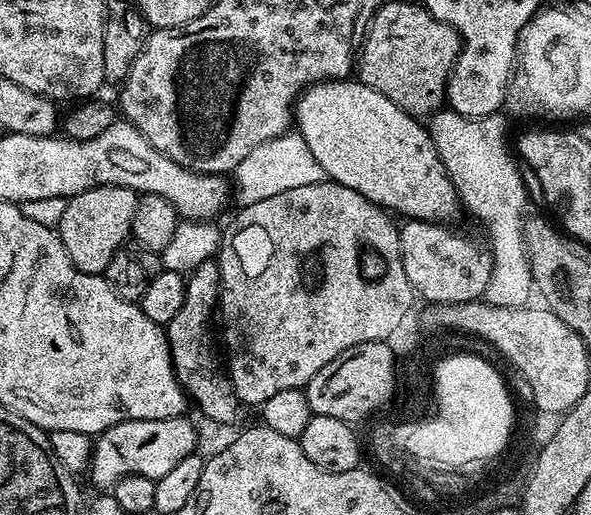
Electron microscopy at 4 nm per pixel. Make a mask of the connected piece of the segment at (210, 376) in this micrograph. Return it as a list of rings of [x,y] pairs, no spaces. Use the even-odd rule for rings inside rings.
[[[217,260],[205,261],[192,270],[185,278],[184,303],[180,303],[176,316],[164,328],[174,374],[193,408],[195,405],[208,420],[215,421],[218,425],[230,425],[238,417],[240,402],[219,354],[218,357],[214,354],[214,337],[210,334],[210,320],[213,317],[215,320],[218,309],[219,279]]]

